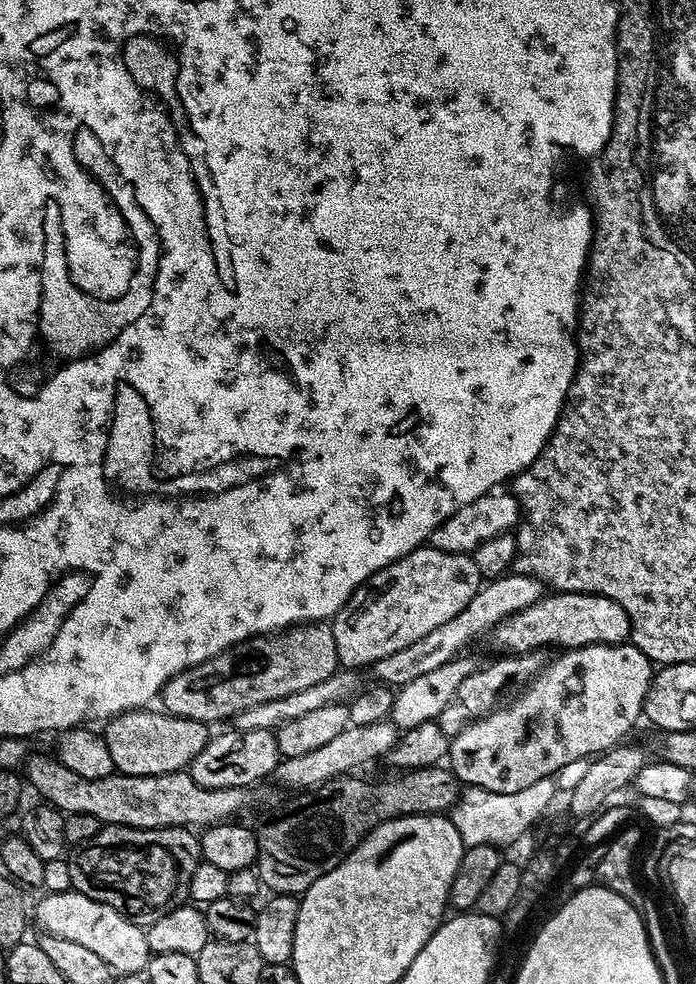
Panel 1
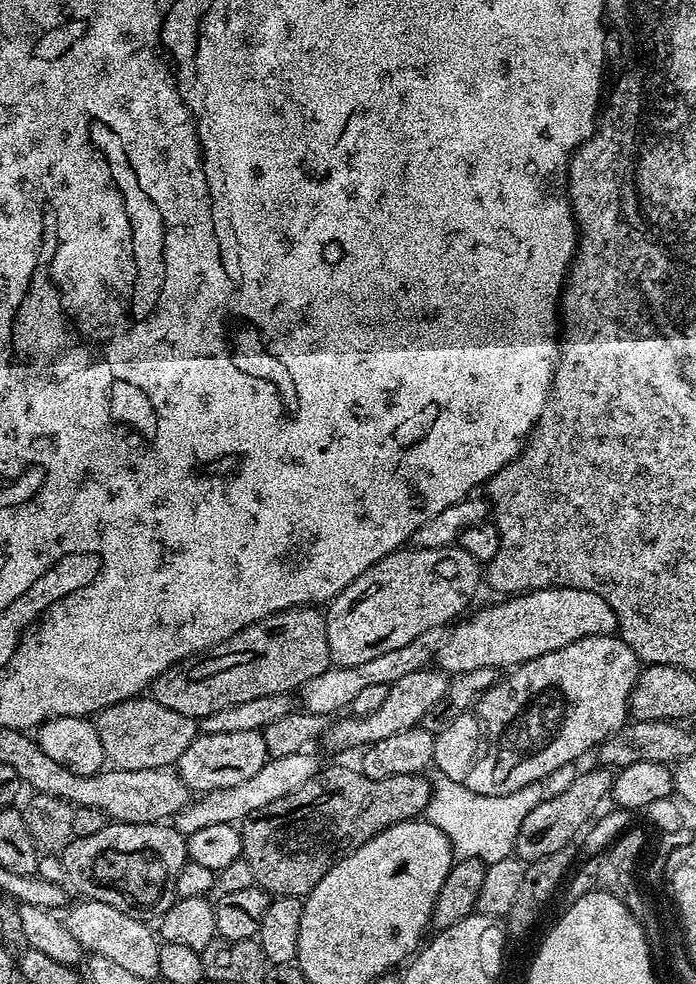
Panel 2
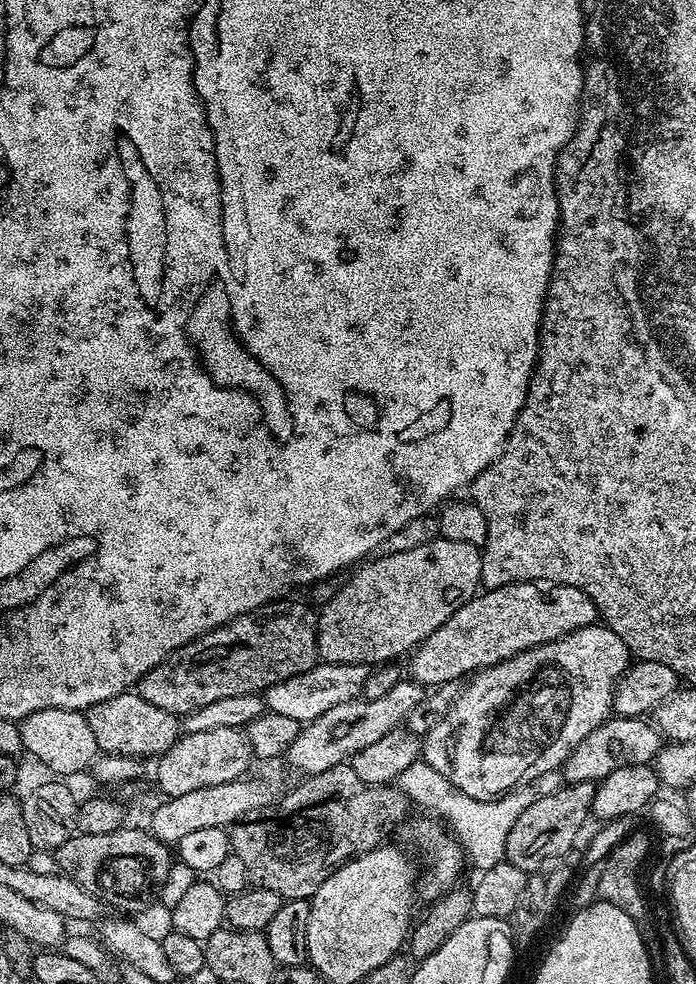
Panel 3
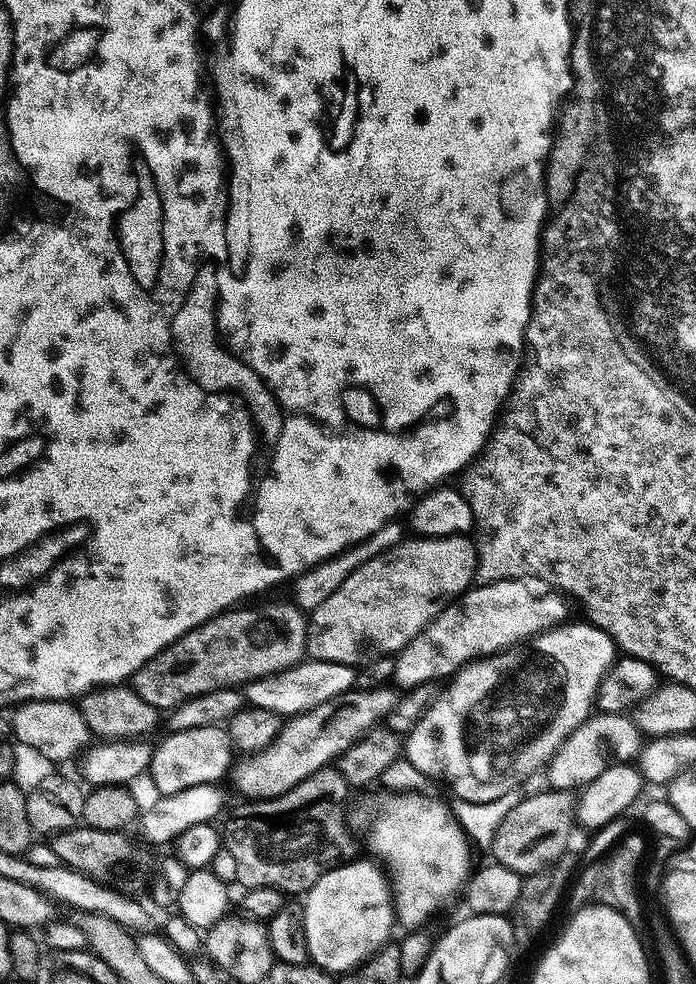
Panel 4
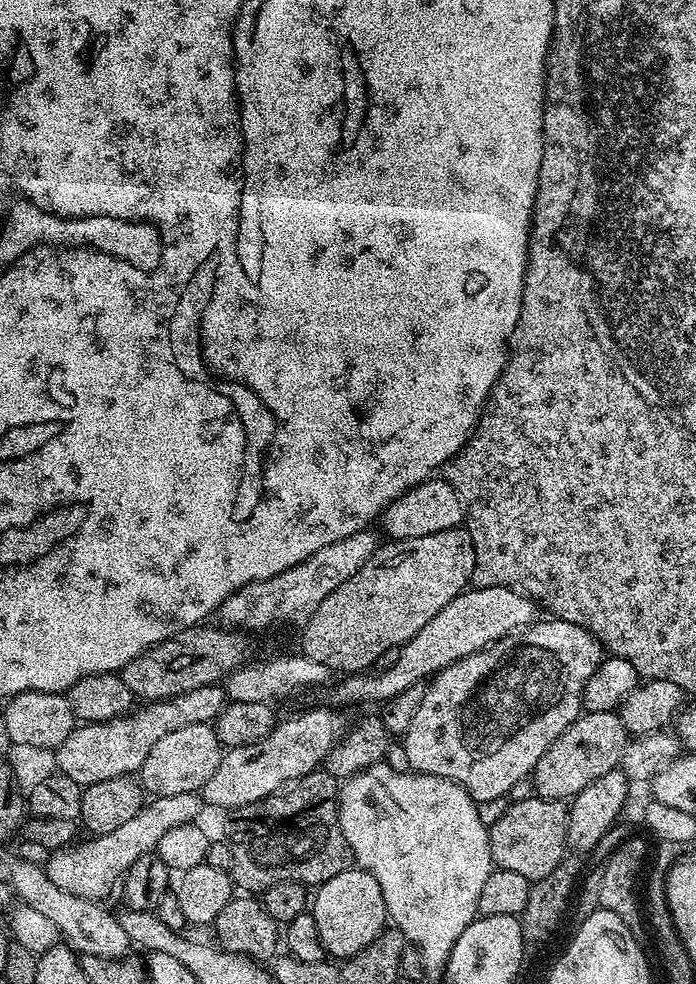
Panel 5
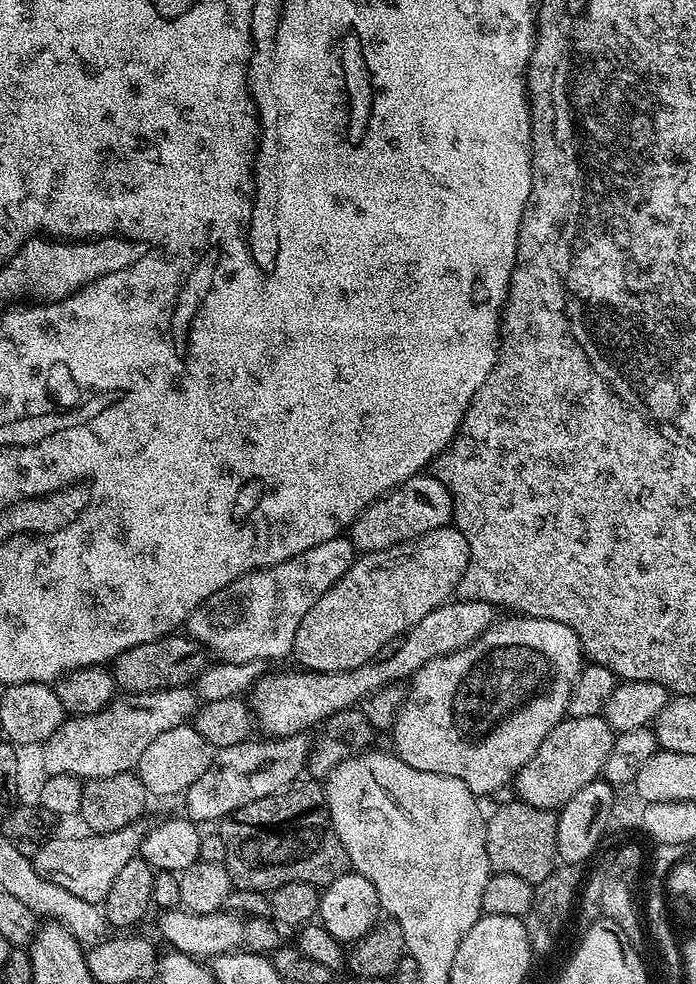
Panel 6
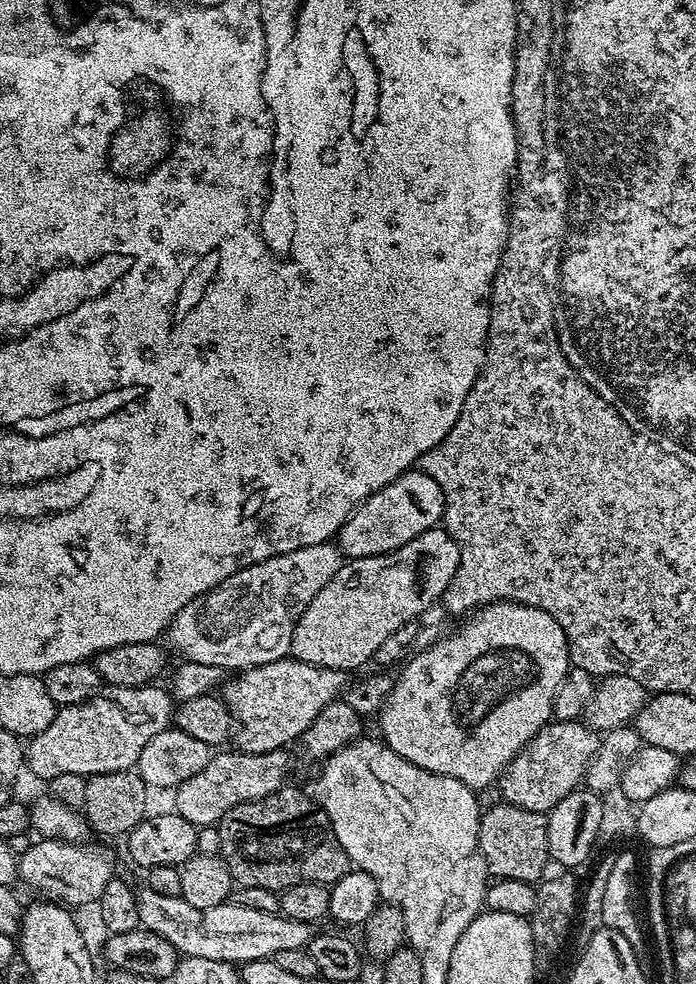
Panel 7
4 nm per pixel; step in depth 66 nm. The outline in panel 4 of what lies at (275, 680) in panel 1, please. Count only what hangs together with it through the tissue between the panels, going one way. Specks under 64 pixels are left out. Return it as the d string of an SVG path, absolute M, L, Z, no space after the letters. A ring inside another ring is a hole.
M292 602L262 608L237 606L182 634L130 678L130 687L157 710L171 710L210 690L240 688L270 674L293 668L308 650L308 616Z

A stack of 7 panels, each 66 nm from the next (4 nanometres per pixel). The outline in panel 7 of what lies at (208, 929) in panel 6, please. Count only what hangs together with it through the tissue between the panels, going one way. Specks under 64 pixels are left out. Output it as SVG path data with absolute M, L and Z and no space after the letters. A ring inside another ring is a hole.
M147 886L136 892L138 918L148 932L158 934L174 946L181 957L210 958L227 964L243 966L249 960L274 958L282 950L307 948L314 935L313 925L294 922L280 915L279 911L254 910L254 906L242 906L225 902L218 906L199 908L190 906L180 895L154 894Z

